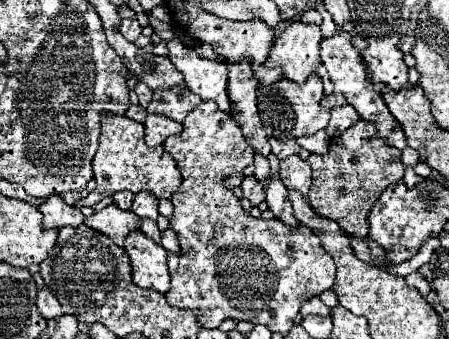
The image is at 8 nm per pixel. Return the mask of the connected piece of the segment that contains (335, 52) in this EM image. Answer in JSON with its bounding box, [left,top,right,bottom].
[320,32,406,150]

